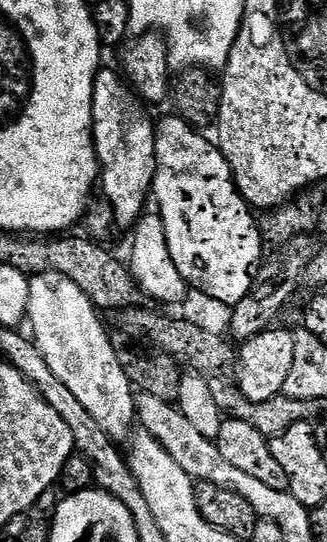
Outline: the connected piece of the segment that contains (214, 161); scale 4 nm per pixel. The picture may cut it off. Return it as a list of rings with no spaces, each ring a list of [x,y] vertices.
[[[168,113],[163,120],[158,120],[155,123],[155,181],[153,184],[153,199],[154,202],[155,199],[159,202],[157,212],[163,218],[165,241],[168,242],[169,254],[173,259],[174,265],[177,267],[177,272],[194,290],[196,287],[201,294],[208,295],[209,298],[216,299],[219,303],[234,305],[240,303],[251,292],[251,286],[255,283],[255,274],[259,272],[260,266],[264,262],[265,256],[262,249],[262,239],[259,236],[259,224],[256,216],[253,214],[252,208],[248,207],[235,187],[235,178],[231,176],[231,166],[227,163],[227,159],[223,156],[223,152],[219,150],[218,146],[212,140],[210,143],[203,135],[206,134],[200,133],[190,123],[187,123],[174,113]]]

